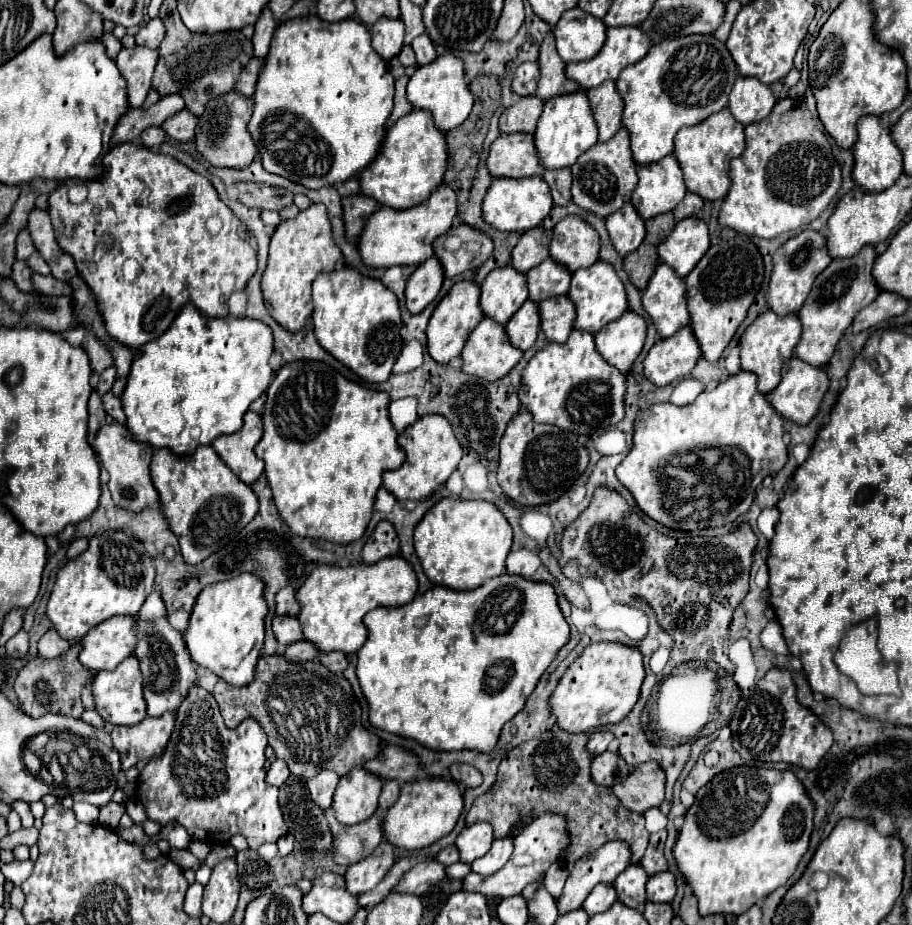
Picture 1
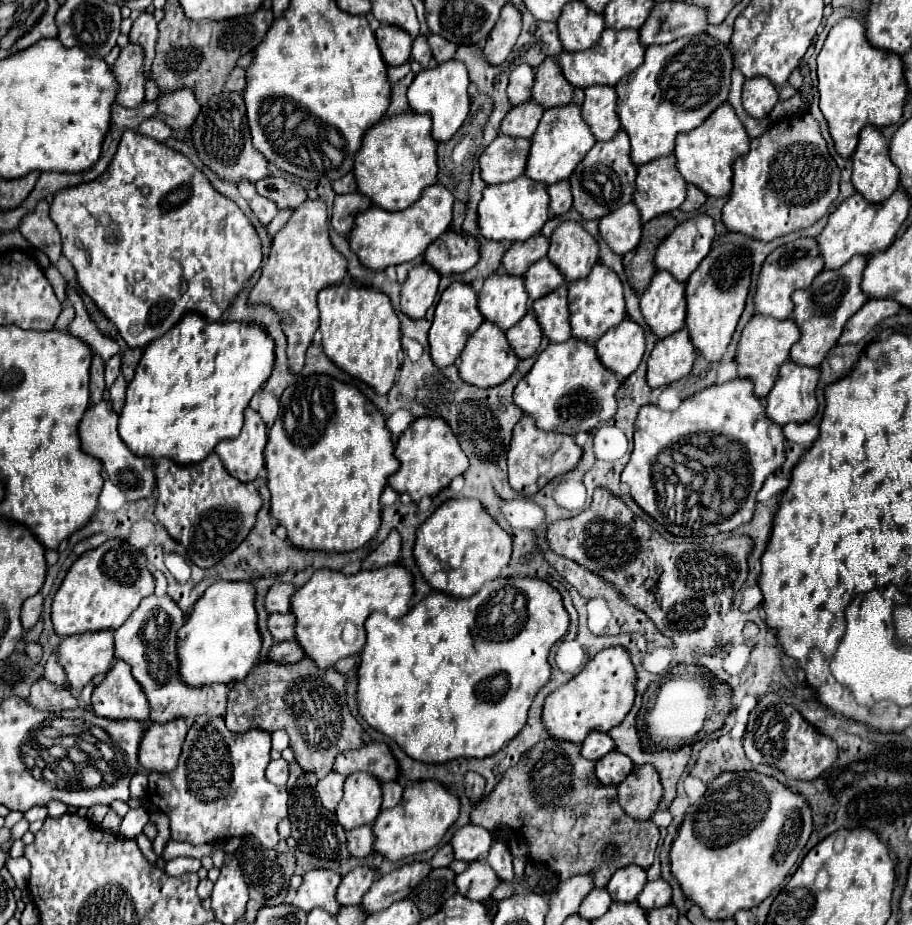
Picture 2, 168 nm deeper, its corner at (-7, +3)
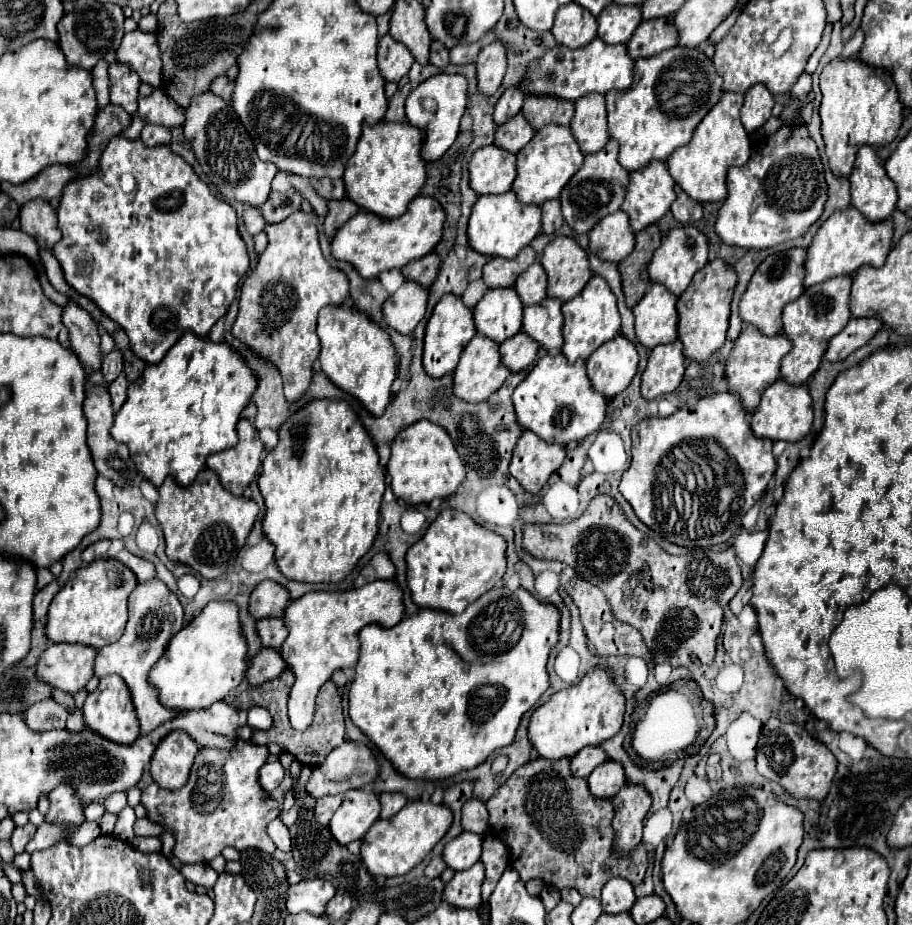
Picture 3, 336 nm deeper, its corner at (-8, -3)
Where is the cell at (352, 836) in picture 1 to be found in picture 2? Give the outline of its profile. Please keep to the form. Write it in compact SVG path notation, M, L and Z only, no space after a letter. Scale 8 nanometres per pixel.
M363 825L359 829L347 831L347 851L355 859L363 859L375 851L375 833L373 825Z

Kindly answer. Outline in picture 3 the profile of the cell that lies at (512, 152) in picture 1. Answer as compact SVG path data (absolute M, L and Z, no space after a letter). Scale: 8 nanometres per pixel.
M496 145L478 149L470 163L470 187L478 195L500 195L512 189L514 175L516 175L516 155L510 155L504 149L498 149Z

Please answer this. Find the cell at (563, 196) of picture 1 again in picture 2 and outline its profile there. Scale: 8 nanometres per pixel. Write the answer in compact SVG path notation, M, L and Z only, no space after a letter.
M553 183L553 187L547 187L549 197L551 197L551 213L553 215L563 215L573 207L573 195L571 195L571 185L565 183Z

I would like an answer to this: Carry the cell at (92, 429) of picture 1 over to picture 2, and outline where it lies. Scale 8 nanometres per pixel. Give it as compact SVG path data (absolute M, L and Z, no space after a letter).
M95 355L93 363L91 363L91 405L99 403L103 399L103 391L105 391L105 383L103 383L103 363Z

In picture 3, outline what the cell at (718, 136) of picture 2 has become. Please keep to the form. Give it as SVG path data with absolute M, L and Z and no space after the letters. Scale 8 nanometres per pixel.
M722 93L720 101L706 113L706 117L694 129L692 141L684 147L678 147L668 159L668 171L682 191L698 201L724 201L726 199L726 171L730 165L744 165L750 155L750 141L744 125L740 123L740 107L744 95L740 93Z

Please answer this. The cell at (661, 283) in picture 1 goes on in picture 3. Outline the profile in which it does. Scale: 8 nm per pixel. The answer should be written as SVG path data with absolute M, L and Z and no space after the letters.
M652 283L632 313L636 337L644 347L652 349L658 343L676 341L676 297L664 285Z

